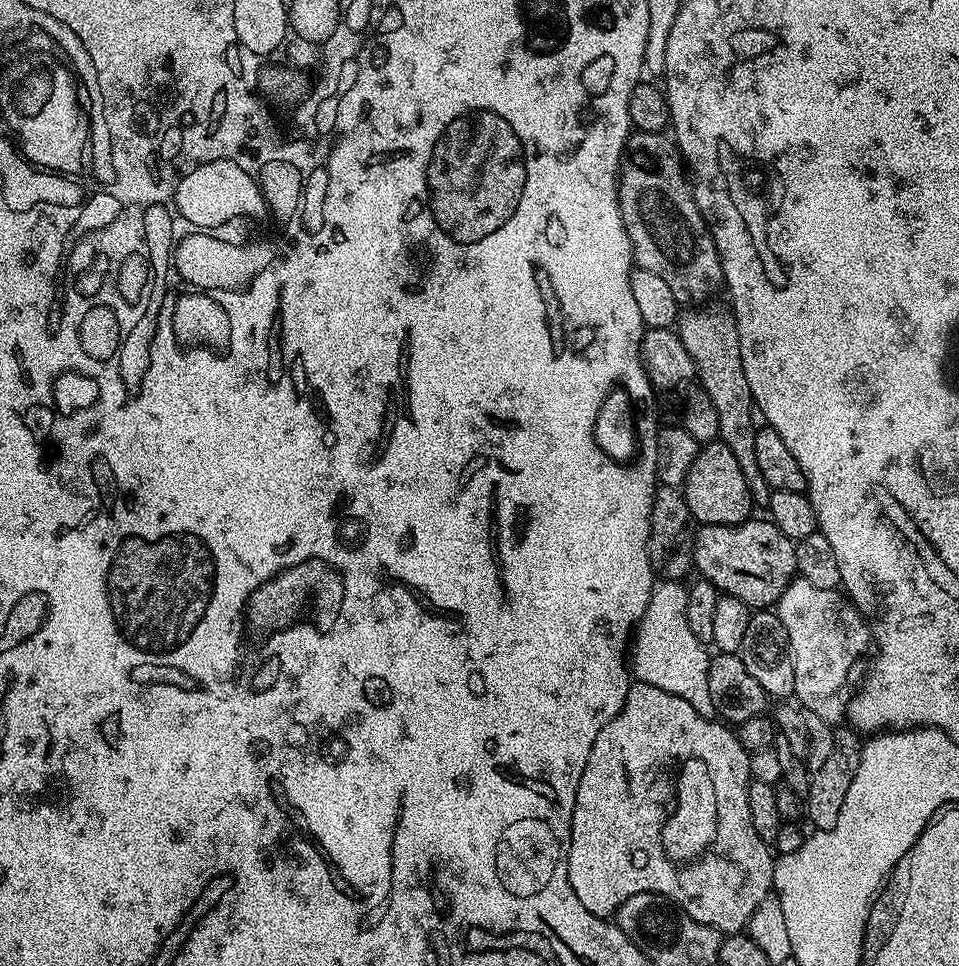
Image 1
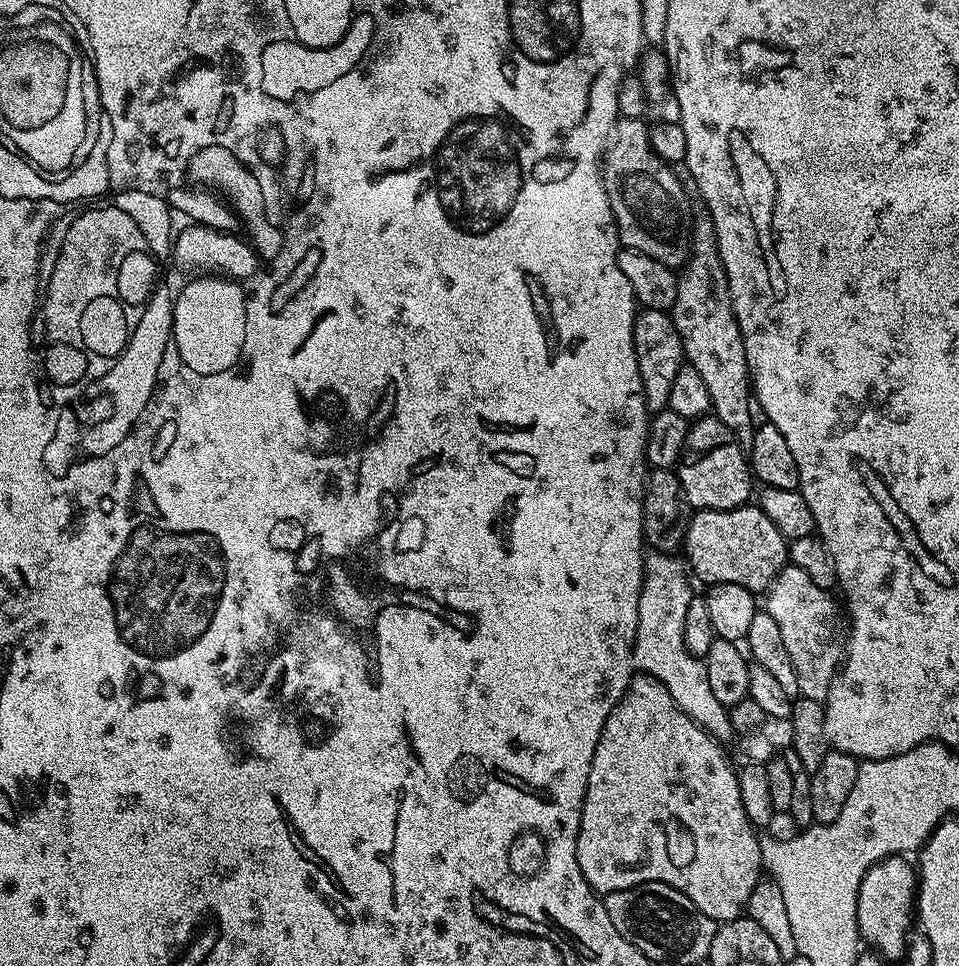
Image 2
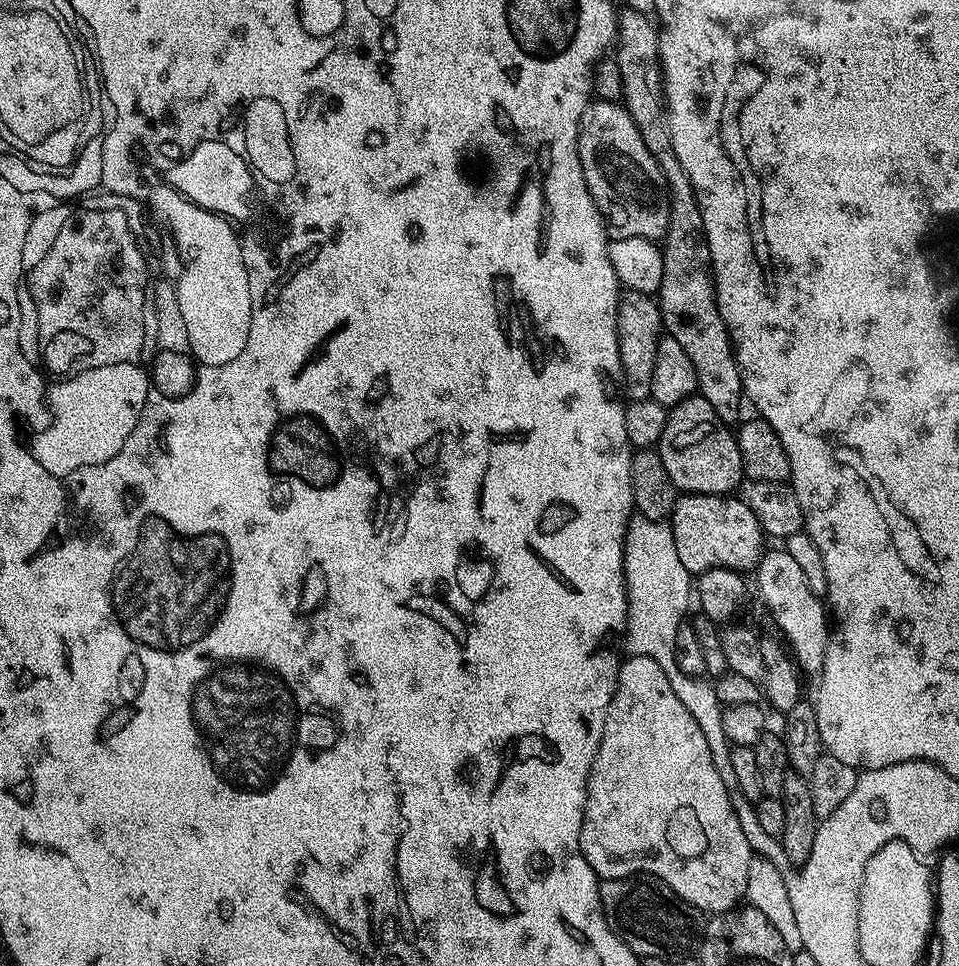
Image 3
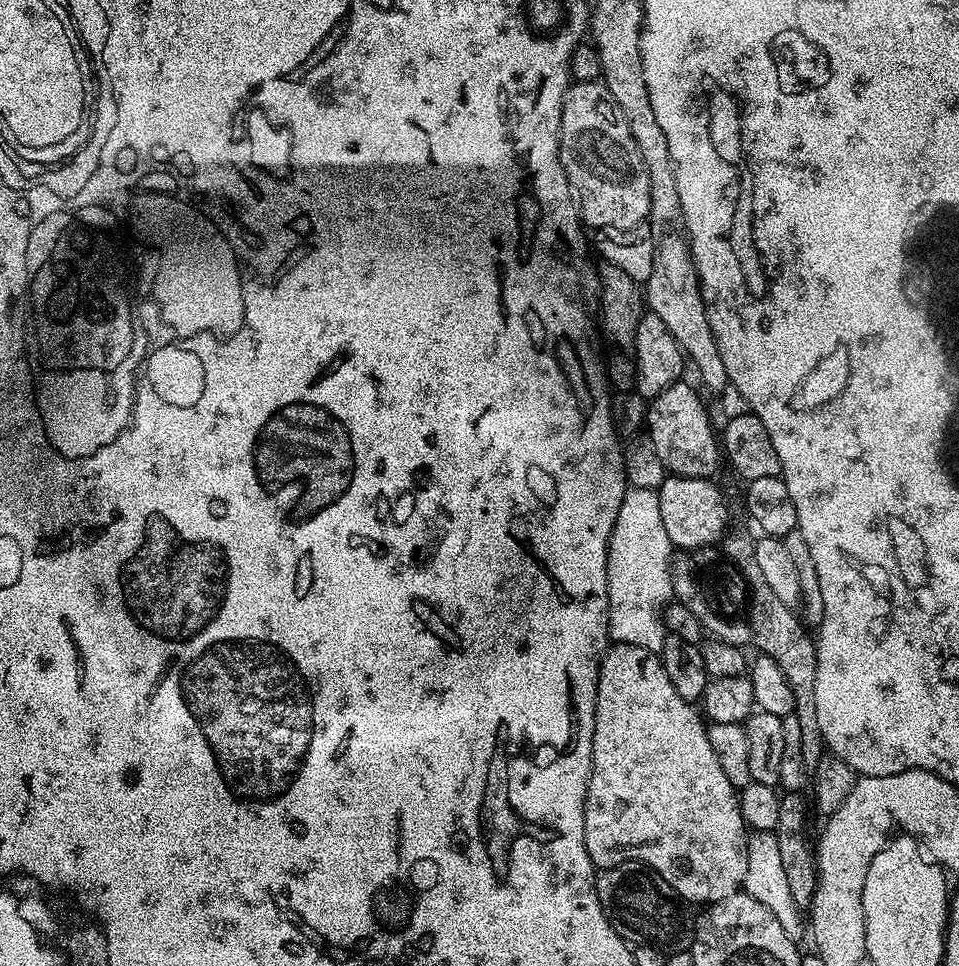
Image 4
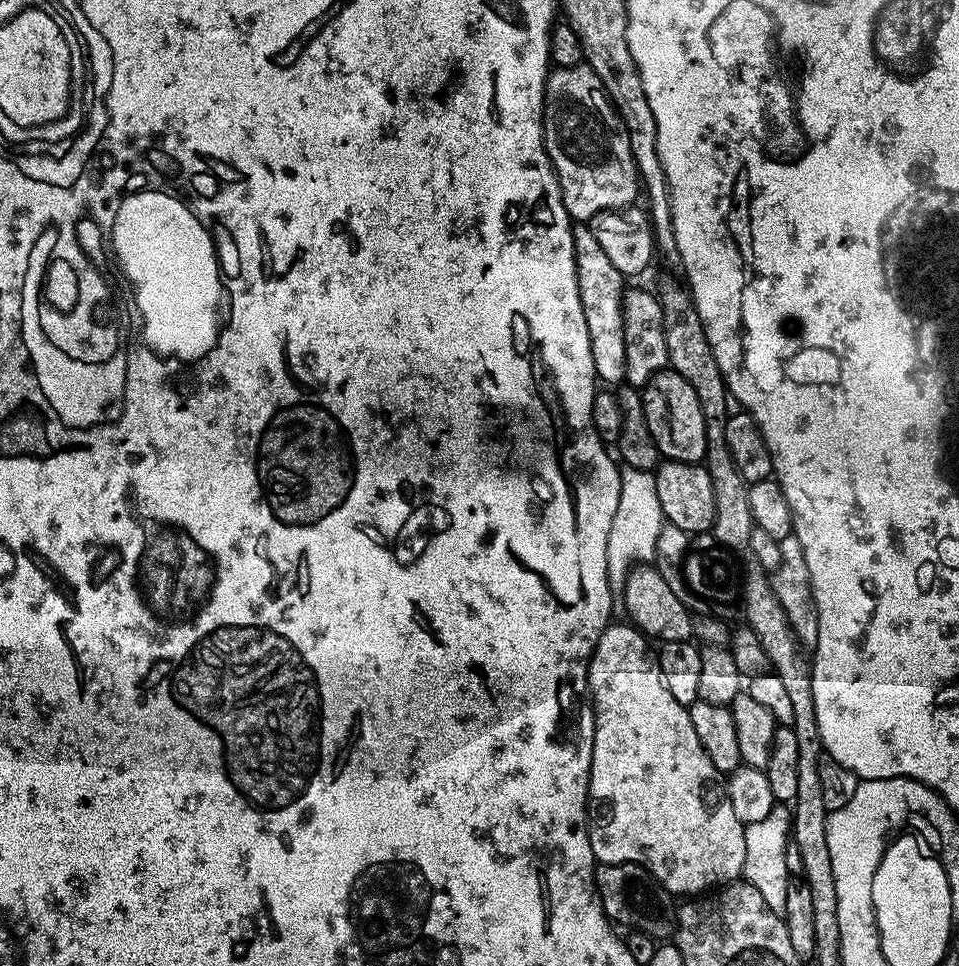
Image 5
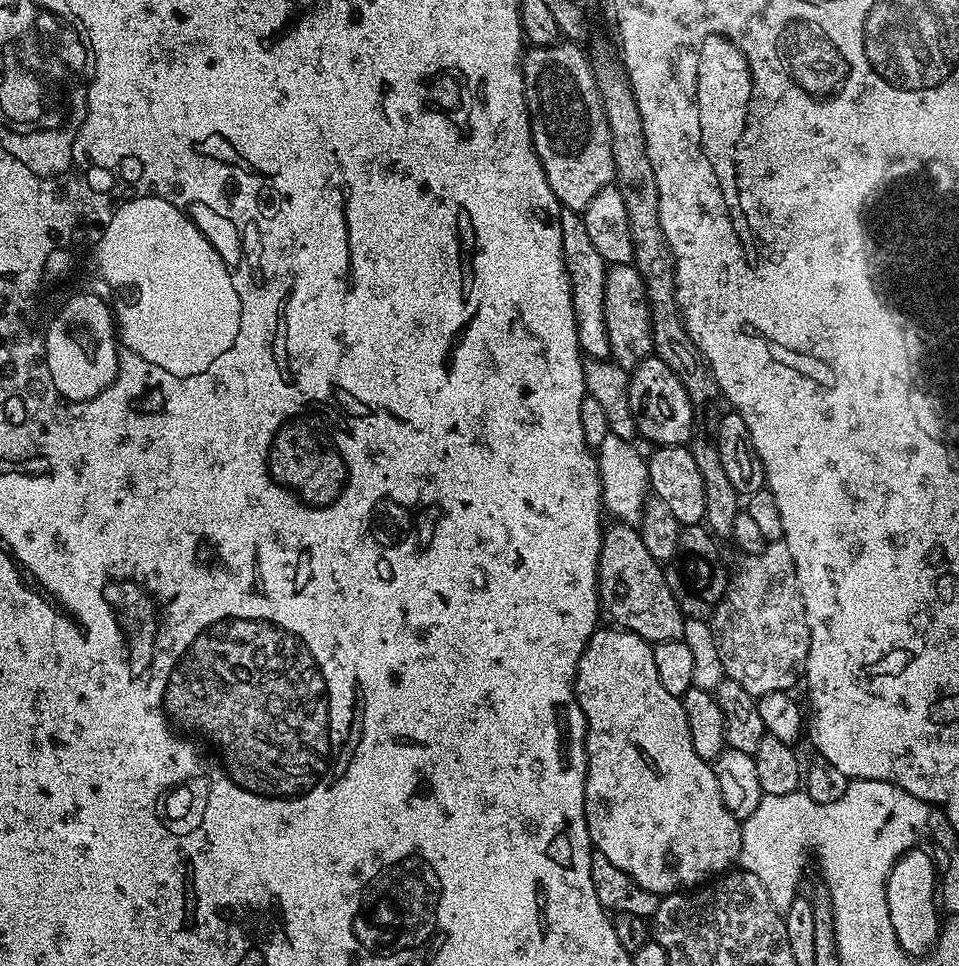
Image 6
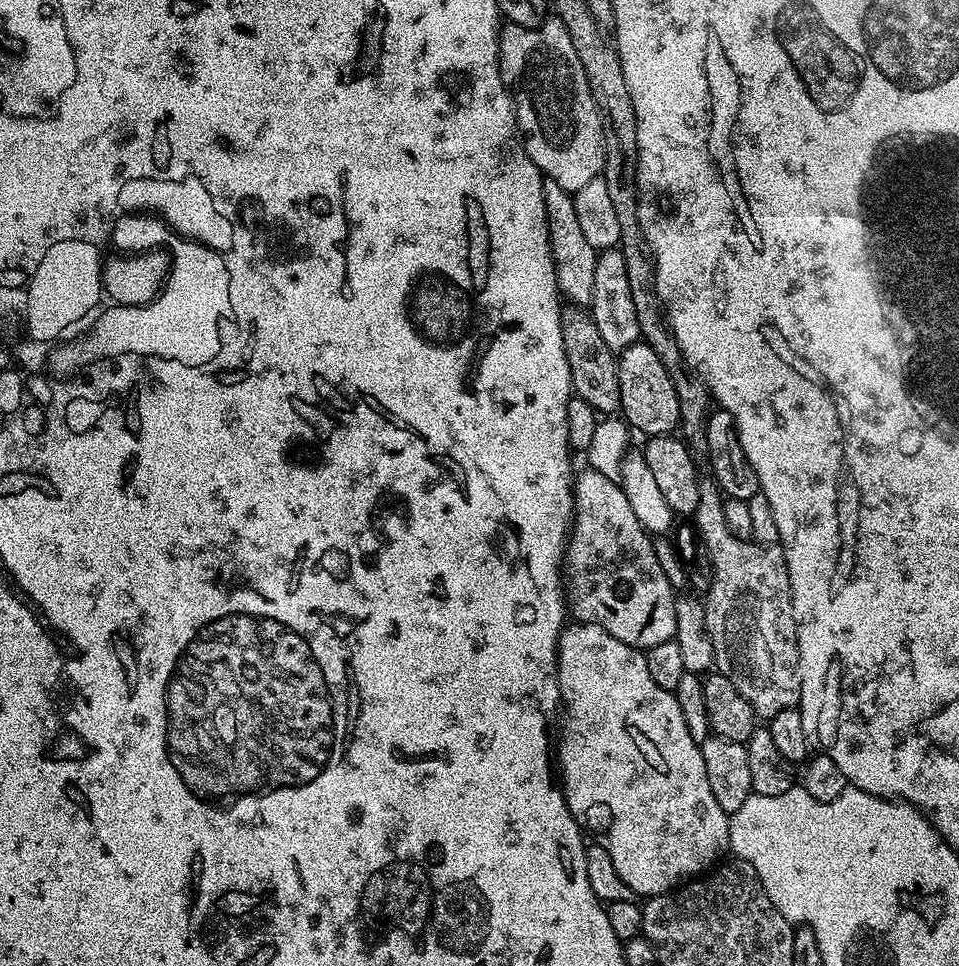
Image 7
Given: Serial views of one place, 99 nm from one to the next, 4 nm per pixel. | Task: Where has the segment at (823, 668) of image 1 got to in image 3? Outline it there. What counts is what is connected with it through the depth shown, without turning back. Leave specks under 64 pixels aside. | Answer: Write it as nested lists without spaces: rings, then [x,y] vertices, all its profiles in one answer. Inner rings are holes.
[[[776,546],[773,552],[772,549],[765,551],[754,569],[754,575],[756,588],[780,627],[779,635],[786,641],[797,669],[804,674],[818,674],[824,665],[830,635],[830,616],[825,601],[814,590],[810,590],[810,582],[806,582],[802,566],[798,566],[798,562],[794,562],[794,558],[790,558],[783,547]]]

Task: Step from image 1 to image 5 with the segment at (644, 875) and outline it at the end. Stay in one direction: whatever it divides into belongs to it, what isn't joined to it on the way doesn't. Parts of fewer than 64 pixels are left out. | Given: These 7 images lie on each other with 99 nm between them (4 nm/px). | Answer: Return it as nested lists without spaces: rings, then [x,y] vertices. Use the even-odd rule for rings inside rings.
[[[609,623],[608,628],[602,634],[602,638],[596,640],[596,645],[592,651],[592,658],[588,661],[588,691],[590,693],[590,703],[592,705],[592,713],[596,715],[596,725],[594,726],[594,746],[592,747],[592,773],[590,774],[590,782],[588,783],[588,837],[590,838],[590,846],[592,853],[596,856],[597,861],[602,864],[640,864],[649,872],[655,880],[666,889],[667,892],[675,894],[680,898],[692,898],[697,894],[707,893],[709,890],[719,889],[721,886],[739,881],[744,874],[744,863],[748,857],[748,846],[750,836],[747,836],[746,826],[742,822],[738,822],[738,817],[734,814],[734,806],[730,806],[730,798],[728,797],[728,786],[725,777],[716,769],[714,762],[710,762],[710,758],[706,758],[706,750],[702,750],[702,742],[698,742],[698,733],[694,731],[694,725],[690,722],[690,714],[687,707],[678,702],[670,695],[670,690],[666,690],[666,682],[660,673],[660,661],[654,648],[651,648],[649,641],[643,632],[631,623],[624,624]]]

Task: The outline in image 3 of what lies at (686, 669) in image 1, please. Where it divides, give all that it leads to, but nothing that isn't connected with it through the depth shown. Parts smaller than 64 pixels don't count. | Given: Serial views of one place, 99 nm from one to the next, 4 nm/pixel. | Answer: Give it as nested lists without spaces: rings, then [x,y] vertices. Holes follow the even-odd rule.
[[[633,515],[624,535],[624,589],[628,595],[627,651],[634,656],[654,658],[654,662],[666,670],[666,678],[670,678],[678,702],[686,706],[706,737],[710,758],[714,758],[714,770],[718,770],[728,793],[735,793],[738,778],[730,763],[733,745],[726,738],[726,730],[722,730],[724,708],[715,693],[716,685],[708,678],[682,674],[678,662],[674,662],[674,634],[678,634],[678,626],[685,623],[684,611],[688,608],[688,599],[691,601],[694,596],[694,580],[678,559],[671,523]]]

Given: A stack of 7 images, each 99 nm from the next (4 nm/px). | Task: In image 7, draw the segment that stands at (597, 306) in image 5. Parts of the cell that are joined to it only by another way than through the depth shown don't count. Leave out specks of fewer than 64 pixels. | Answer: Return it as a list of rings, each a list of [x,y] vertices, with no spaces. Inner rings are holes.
[[[545,179],[544,201],[548,215],[548,245],[554,258],[554,274],[560,287],[560,295],[569,305],[591,305],[594,294],[594,266],[598,250],[590,246],[590,241],[582,235],[582,225],[578,222],[578,210],[573,193],[562,190],[558,182]]]

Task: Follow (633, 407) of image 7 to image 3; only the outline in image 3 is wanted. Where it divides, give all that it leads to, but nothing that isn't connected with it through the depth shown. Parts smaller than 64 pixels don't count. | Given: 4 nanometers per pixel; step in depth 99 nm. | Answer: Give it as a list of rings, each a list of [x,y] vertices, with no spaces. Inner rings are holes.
[[[694,395],[688,396],[678,406],[668,409],[666,426],[662,430],[662,438],[658,445],[662,458],[662,466],[666,466],[666,474],[670,474],[670,482],[674,482],[677,493],[706,494],[707,496],[727,496],[735,493],[741,487],[740,480],[745,479],[742,466],[742,454],[738,454],[738,442],[733,429],[714,414],[714,406],[706,402],[706,398]]]

